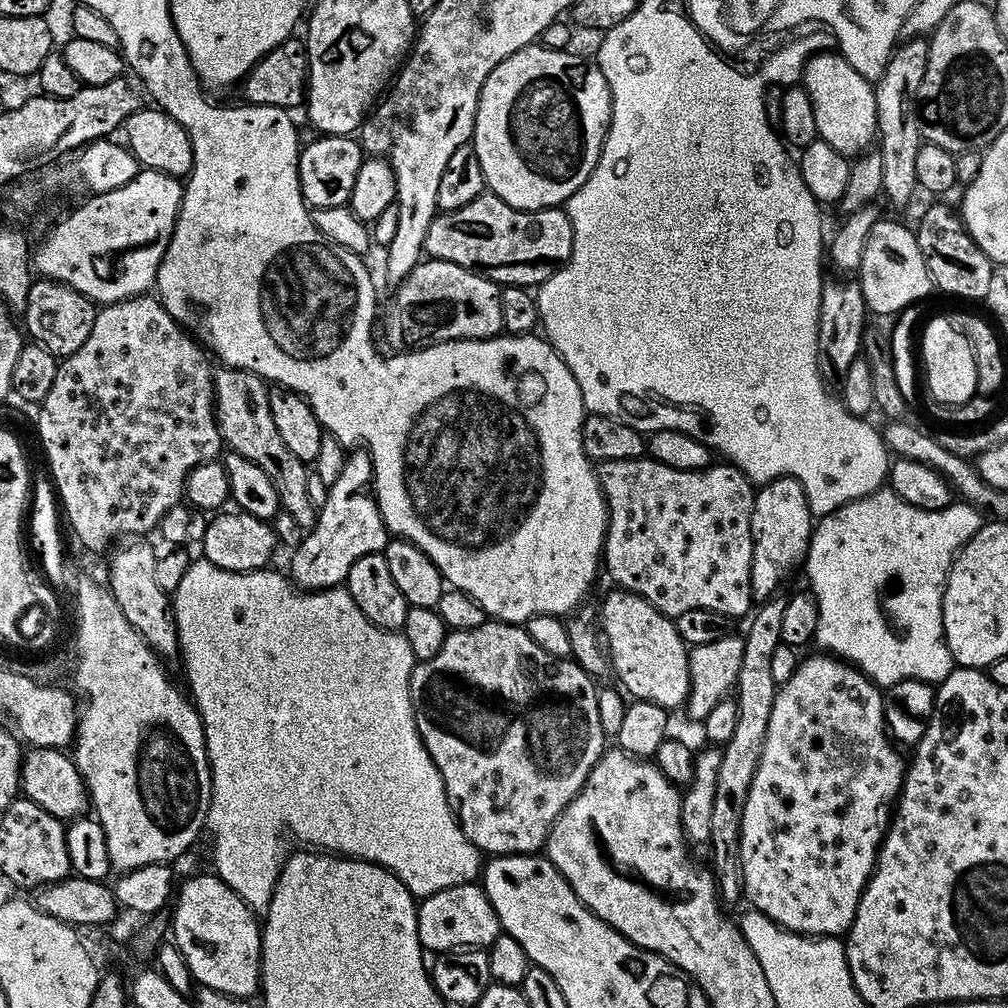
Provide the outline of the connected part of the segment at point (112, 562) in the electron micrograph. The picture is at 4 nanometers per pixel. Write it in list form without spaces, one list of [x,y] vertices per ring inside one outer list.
[[[132,538],[116,546],[121,546],[121,548],[113,547],[111,549],[113,552],[112,557],[108,560],[106,584],[112,597],[118,602],[118,610],[122,610],[122,614],[126,614],[126,622],[130,622],[130,626],[134,626],[134,630],[138,630],[140,637],[152,647],[157,656],[169,658],[168,656],[177,655],[180,652],[174,604],[169,593],[164,592],[161,586],[158,586],[155,578],[158,552],[144,540],[147,539]]]

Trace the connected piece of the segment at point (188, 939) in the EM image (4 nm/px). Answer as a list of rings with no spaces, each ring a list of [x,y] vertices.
[[[192,876],[181,888],[179,885],[171,912],[171,939],[178,946],[182,958],[186,958],[186,966],[190,966],[192,979],[197,985],[241,998],[255,997],[255,992],[257,995],[261,991],[262,928],[257,913],[248,907],[241,896],[234,894],[230,886],[222,883],[219,876]]]

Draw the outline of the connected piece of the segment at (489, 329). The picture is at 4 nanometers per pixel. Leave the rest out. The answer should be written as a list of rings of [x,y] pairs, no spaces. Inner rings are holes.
[[[425,259],[405,280],[395,285],[396,297],[388,304],[384,336],[392,350],[419,350],[446,340],[488,340],[501,335],[501,285],[454,262]]]

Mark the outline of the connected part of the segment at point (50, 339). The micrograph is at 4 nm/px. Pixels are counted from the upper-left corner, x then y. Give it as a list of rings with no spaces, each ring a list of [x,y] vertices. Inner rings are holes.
[[[36,278],[29,287],[26,306],[22,311],[22,328],[31,343],[40,344],[50,350],[50,354],[63,358],[74,354],[74,350],[85,344],[90,330],[94,327],[97,311],[97,305],[78,290],[59,284],[57,280]]]

